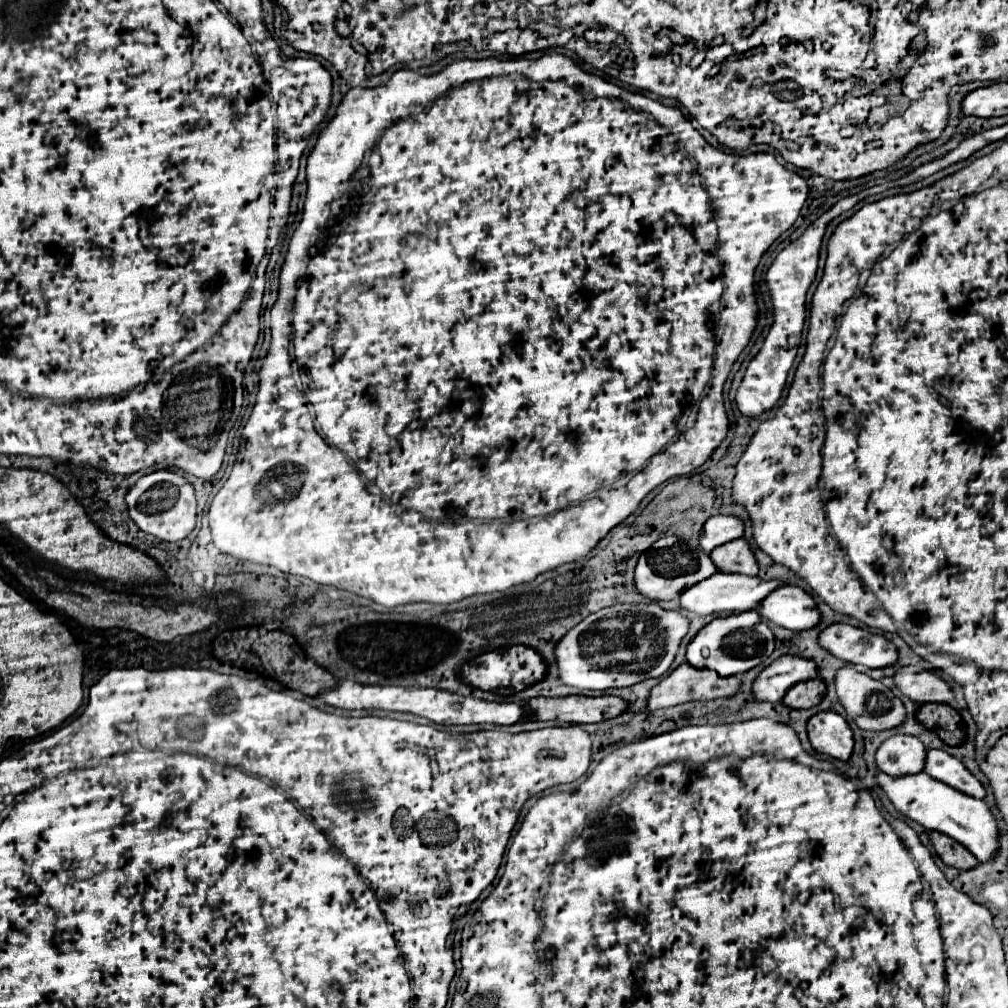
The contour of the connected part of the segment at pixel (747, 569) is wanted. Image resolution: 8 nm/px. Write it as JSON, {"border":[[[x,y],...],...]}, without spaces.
{"border":[[[733,539],[731,543],[725,543],[709,553],[713,559],[713,565],[721,573],[741,573],[741,575],[757,575],[759,567],[757,561],[753,561],[753,553],[745,539]]]}

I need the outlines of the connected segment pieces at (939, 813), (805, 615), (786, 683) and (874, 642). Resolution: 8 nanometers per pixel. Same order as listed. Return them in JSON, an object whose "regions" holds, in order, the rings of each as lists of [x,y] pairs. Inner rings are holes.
{"regions":[[[[883,771],[875,773],[875,779],[879,787],[887,793],[891,803],[899,813],[913,819],[915,823],[923,825],[925,829],[935,829],[939,833],[945,833],[965,845],[979,861],[987,861],[995,855],[999,843],[997,843],[997,823],[983,799],[975,799],[971,795],[965,795],[945,783],[939,783],[937,779],[929,777],[927,773],[915,773],[915,775],[901,775],[891,777]]],[[[781,585],[773,589],[769,597],[761,601],[757,607],[763,623],[773,623],[791,631],[811,629],[819,623],[819,611],[815,601],[801,589],[793,585]]],[[[779,657],[771,665],[767,665],[757,679],[753,681],[753,697],[755,701],[781,701],[783,693],[789,691],[795,683],[813,679],[817,673],[817,665],[803,657]]],[[[833,623],[825,627],[817,641],[837,659],[865,665],[869,669],[885,667],[897,661],[897,649],[891,641],[887,641],[883,635],[869,633],[847,623]]]]}

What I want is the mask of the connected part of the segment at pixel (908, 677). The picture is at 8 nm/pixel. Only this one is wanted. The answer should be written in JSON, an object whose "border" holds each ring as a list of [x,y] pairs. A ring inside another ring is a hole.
{"border":[[[897,667],[893,675],[897,689],[915,703],[947,703],[953,699],[949,685],[933,671],[917,667]]]}

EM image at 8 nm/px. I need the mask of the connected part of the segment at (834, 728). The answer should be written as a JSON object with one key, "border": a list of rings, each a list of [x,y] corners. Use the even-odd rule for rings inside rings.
{"border":[[[817,713],[807,721],[807,733],[813,749],[835,759],[847,761],[853,751],[853,733],[847,721],[833,713]]]}

